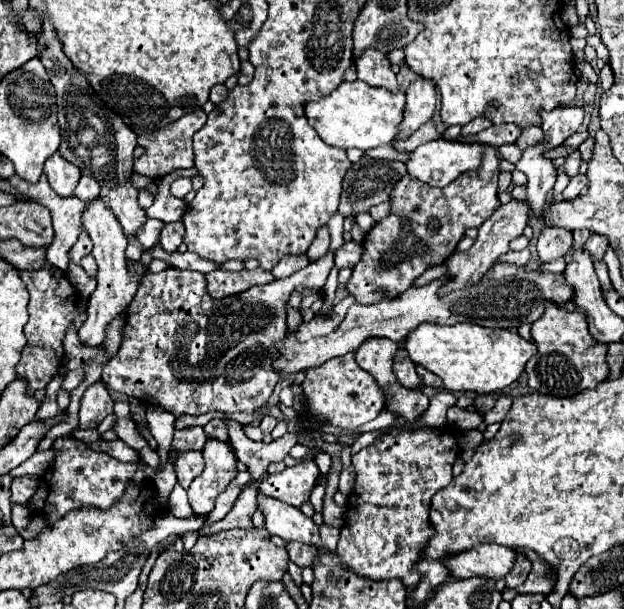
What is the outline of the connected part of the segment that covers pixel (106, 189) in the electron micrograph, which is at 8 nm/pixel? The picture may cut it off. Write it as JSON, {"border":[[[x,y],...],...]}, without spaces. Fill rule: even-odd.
{"border":[[[46,16],[42,20],[42,30],[36,38],[38,46],[38,58],[44,64],[50,82],[56,88],[56,104],[58,104],[58,124],[62,132],[62,144],[58,148],[60,156],[68,162],[76,164],[82,174],[94,176],[100,184],[100,196],[110,204],[114,210],[118,222],[122,224],[126,238],[128,238],[128,250],[125,252],[127,260],[139,261],[142,256],[142,248],[138,248],[138,240],[134,240],[134,232],[146,222],[146,212],[138,206],[138,190],[132,186],[132,152],[136,148],[136,134],[122,122],[120,116],[110,112],[108,108],[98,104],[96,96],[90,96],[92,88],[82,76],[70,58],[62,50],[62,42],[56,34],[56,30],[50,24],[50,18]]]}

